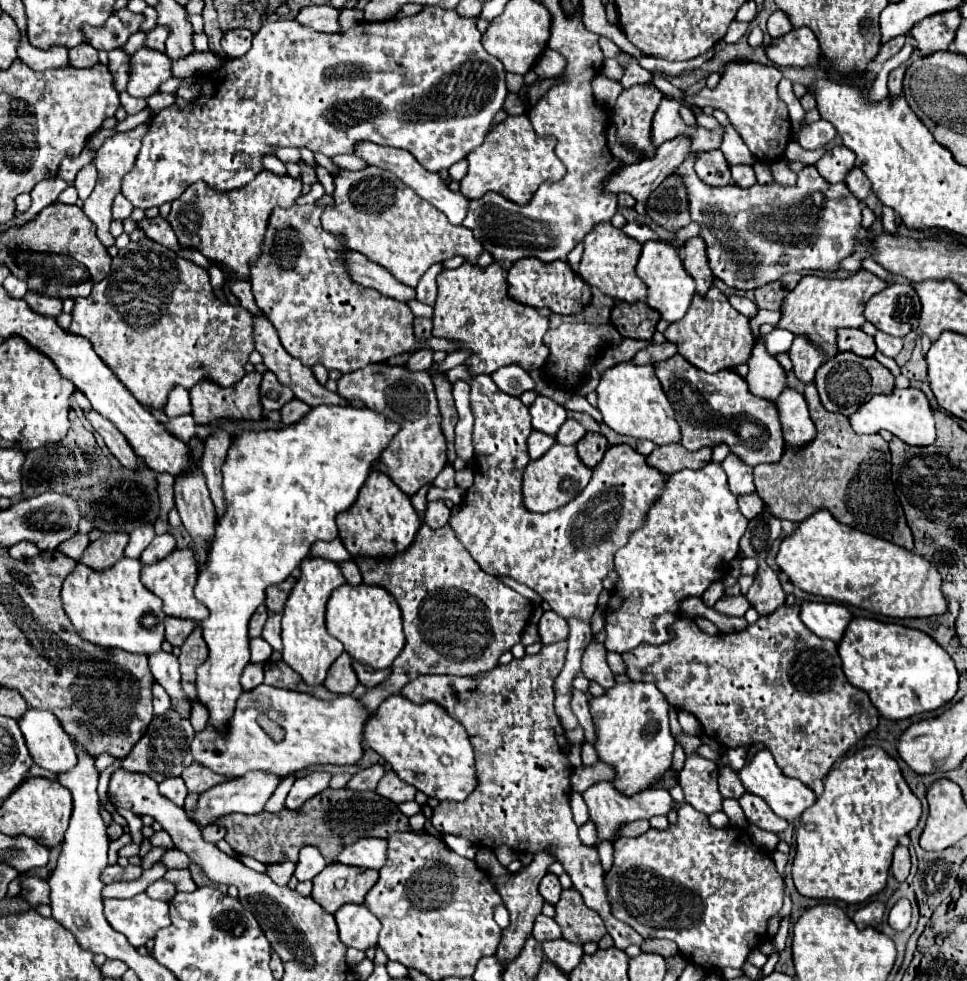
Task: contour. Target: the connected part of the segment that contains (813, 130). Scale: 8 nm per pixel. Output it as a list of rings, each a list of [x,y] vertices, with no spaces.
[[[821,119],[821,121],[805,125],[801,129],[801,133],[799,133],[799,145],[803,149],[817,149],[817,147],[827,145],[835,137],[835,133],[837,133],[835,127],[829,121]]]

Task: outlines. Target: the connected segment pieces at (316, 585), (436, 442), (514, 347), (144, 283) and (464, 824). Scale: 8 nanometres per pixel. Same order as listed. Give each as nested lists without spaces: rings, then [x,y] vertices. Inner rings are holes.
[[[305,557],[301,561],[301,577],[289,593],[283,609],[281,637],[283,637],[283,661],[295,669],[307,685],[321,685],[333,661],[343,653],[343,645],[331,637],[325,629],[325,605],[331,591],[345,583],[345,577],[337,563],[323,557]]]
[[[373,363],[361,371],[353,371],[339,379],[339,391],[343,399],[359,399],[369,409],[389,415],[389,419],[401,423],[397,439],[385,449],[377,469],[405,493],[415,495],[423,485],[431,483],[445,467],[445,437],[441,435],[441,415],[437,407],[435,387],[427,371],[401,371],[401,367],[387,367]]]
[[[465,261],[457,269],[441,271],[437,275],[437,289],[431,333],[433,337],[457,341],[461,349],[471,351],[469,359],[463,363],[471,377],[491,375],[505,365],[519,365],[525,371],[533,371],[549,357],[549,349],[543,345],[549,319],[539,309],[515,303],[509,297],[507,279],[497,263],[479,267]]]
[[[149,241],[141,243],[139,249],[125,249],[113,257],[111,273],[93,287],[89,297],[75,299],[71,317],[69,333],[89,339],[95,353],[145,409],[163,409],[169,391],[177,385],[189,391],[193,385],[207,379],[221,387],[233,387],[243,379],[245,363],[255,349],[249,311],[219,301],[203,267]]]
[[[559,641],[549,647],[541,647],[537,655],[513,659],[507,665],[497,665],[493,671],[487,671],[483,675],[473,677],[449,677],[449,675],[419,675],[417,679],[409,681],[401,695],[407,697],[413,703],[437,703],[441,705],[453,719],[457,719],[469,733],[471,745],[475,749],[477,759],[477,773],[479,773],[479,785],[465,803],[439,803],[433,809],[431,825],[443,833],[443,835],[459,835],[475,843],[477,847],[489,847],[495,849],[499,845],[507,845],[515,853],[551,853],[565,869],[565,873],[571,877],[573,887],[581,893],[585,905],[599,913],[603,919],[607,933],[613,937],[617,949],[625,949],[633,943],[641,945],[643,939],[633,931],[629,925],[621,923],[619,919],[613,919],[609,899],[605,893],[603,883],[603,871],[599,863],[599,853],[594,846],[584,846],[577,837],[577,825],[571,815],[569,807],[569,793],[571,793],[571,763],[567,759],[569,755],[569,743],[565,743],[565,731],[555,715],[553,701],[553,681],[561,673],[561,667],[565,663],[567,643]]]

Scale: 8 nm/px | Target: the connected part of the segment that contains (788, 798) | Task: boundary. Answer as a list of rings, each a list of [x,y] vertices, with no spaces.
[[[767,749],[757,751],[751,757],[751,761],[743,769],[737,771],[737,775],[739,775],[739,779],[741,779],[741,783],[743,783],[743,787],[745,787],[747,793],[753,793],[753,795],[761,797],[771,807],[771,811],[775,815],[785,817],[789,821],[801,817],[801,813],[815,803],[815,793],[811,789],[805,789],[805,785],[799,783],[797,779],[789,779],[787,775],[781,775],[781,771],[779,771],[773,755]]]

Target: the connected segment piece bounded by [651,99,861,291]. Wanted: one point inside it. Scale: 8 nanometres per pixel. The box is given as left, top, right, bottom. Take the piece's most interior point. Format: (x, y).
(754, 236)

